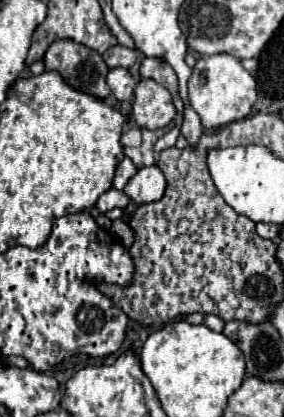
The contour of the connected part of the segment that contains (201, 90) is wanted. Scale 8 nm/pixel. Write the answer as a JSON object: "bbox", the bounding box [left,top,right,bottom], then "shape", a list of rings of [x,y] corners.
{"bbox":[189,53,257,131],"shape":[[[223,53],[201,57],[193,67],[193,75],[189,77],[189,101],[201,117],[203,129],[215,131],[233,121],[245,119],[251,113],[257,101],[257,81],[249,71],[245,71],[241,61],[231,55]]]}

